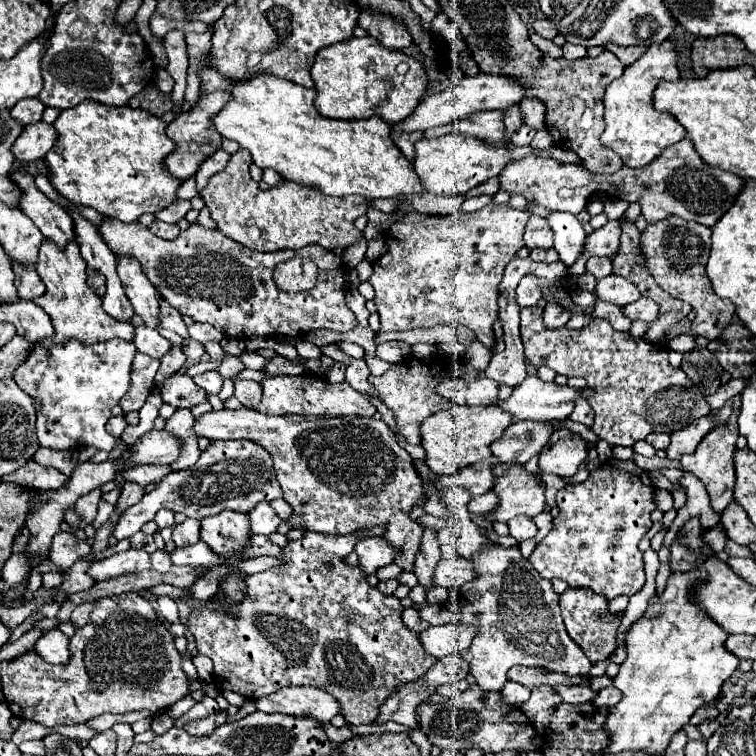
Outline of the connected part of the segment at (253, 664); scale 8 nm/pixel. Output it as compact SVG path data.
M306 531L302 539L288 541L282 549L282 565L244 579L246 591L238 603L228 603L224 597L196 601L190 589L166 583L152 587L150 593L154 597L166 595L174 601L184 601L190 607L188 629L196 639L198 653L204 653L214 661L214 681L218 681L222 691L232 689L248 699L258 699L290 683L316 685L340 701L340 713L346 723L372 723L380 705L396 691L396 687L422 677L436 659L418 645L418 635L402 625L400 601L392 595L382 595L366 581L366 575L358 567L344 563L340 551L352 551L356 541L356 533L334 537Z

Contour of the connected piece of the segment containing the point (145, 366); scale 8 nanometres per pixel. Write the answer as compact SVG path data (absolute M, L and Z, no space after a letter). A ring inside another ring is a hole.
M136 353L134 363L132 363L132 381L130 381L130 389L128 393L120 399L122 411L130 413L130 411L138 411L146 397L150 395L150 391L154 389L154 375L160 367L158 359L146 357L142 353Z

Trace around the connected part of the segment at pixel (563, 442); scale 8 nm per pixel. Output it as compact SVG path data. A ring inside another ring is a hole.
M556 429L550 435L548 445L538 455L538 469L540 473L572 477L578 471L578 465L586 459L586 453L586 441L580 435L568 429Z

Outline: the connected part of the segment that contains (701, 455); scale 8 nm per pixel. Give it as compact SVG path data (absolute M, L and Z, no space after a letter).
M736 395L732 399L734 403L734 409L732 409L732 415L728 419L726 425L722 425L722 429L714 429L714 433L708 433L704 439L702 439L702 445L698 445L696 453L694 455L684 455L680 459L682 463L682 469L686 473L692 473L694 477L698 477L708 495L710 495L710 507L716 511L716 513L722 513L728 503L732 501L732 487L734 487L734 451L736 451L736 439L738 439L738 427L736 427L736 417L740 413L740 395Z

